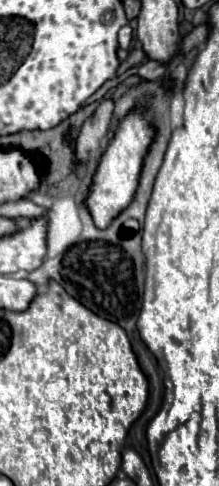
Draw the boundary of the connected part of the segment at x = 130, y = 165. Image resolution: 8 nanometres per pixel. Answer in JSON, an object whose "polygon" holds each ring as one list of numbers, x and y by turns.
{"polygon":[[140,110,130,112,120,122,120,126,114,134,114,140,110,142,110,146,106,148,106,152,98,164,94,184,92,184,92,194,86,200,88,210,90,210,94,224,98,228,106,228,132,202,136,186,138,186,138,174,142,168,142,158,146,156,146,150,148,150,152,138,154,138,154,130,148,124,148,120,140,114]]}

